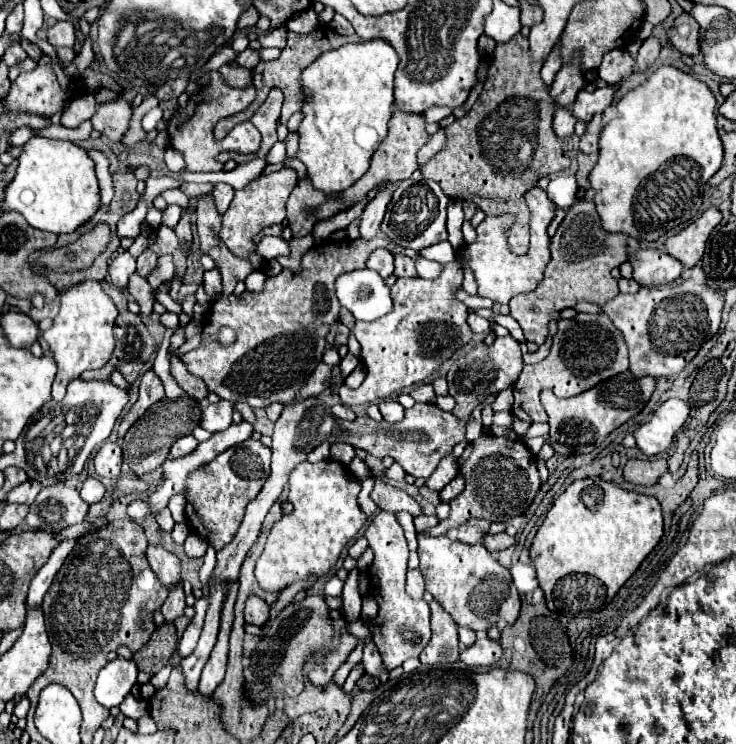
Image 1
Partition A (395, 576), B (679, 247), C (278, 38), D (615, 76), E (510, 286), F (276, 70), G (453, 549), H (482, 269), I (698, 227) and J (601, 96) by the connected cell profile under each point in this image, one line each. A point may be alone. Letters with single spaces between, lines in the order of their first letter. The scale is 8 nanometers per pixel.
A
B I
C
D
E H
F
G
J

